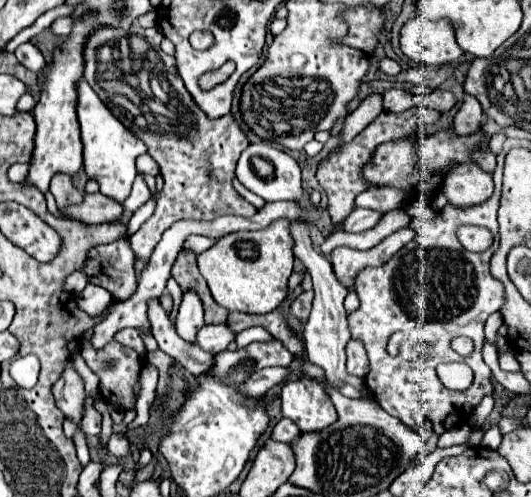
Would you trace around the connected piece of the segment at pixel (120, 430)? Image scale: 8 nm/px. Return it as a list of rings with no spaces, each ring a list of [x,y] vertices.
[[[136,411],[124,413],[122,423],[114,425],[114,431],[112,431],[110,439],[108,439],[108,451],[110,451],[114,457],[122,459],[122,461],[124,461],[124,459],[128,457],[128,453],[130,453],[130,443],[128,443],[128,437],[126,437],[126,427],[128,427],[128,423],[130,423],[134,417],[136,417]]]

